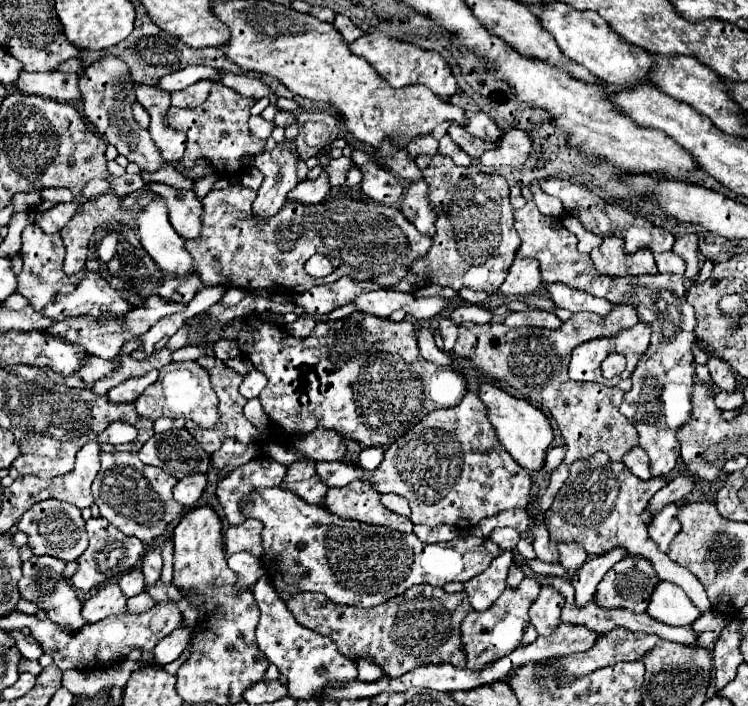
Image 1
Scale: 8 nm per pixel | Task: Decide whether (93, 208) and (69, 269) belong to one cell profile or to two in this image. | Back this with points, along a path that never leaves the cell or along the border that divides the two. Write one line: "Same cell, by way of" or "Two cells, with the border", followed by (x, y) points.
Same cell, by way of (91, 223), (70, 257)

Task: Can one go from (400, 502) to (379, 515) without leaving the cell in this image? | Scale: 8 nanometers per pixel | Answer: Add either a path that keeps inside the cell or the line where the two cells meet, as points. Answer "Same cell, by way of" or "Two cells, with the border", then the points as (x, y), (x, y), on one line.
Two cells, with the border (381, 494), (380, 499), (382, 505), (384, 505), (386, 509), (389, 509), (390, 511), (397, 513), (398, 515), (403, 515), (404, 517), (411, 518)

